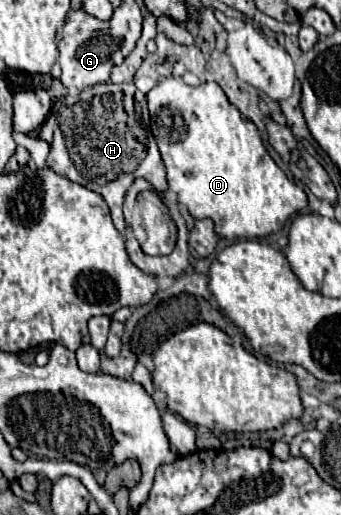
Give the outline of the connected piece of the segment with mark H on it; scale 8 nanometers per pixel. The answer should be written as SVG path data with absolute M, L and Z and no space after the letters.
M111 83L111 85L97 85L97 87L91 87L91 89L89 89L89 97L87 97L87 93L83 93L83 99L81 99L81 107L83 107L83 111L81 111L81 137L75 133L75 129L73 129L73 133L71 133L69 139L65 137L65 133L61 131L59 115L57 115L57 113L59 113L59 107L57 107L57 105L53 107L53 113L47 117L47 121L43 123L43 127L39 129L39 137L45 139L45 141L51 145L51 153L49 153L49 157L47 157L47 167L55 169L57 173L65 175L65 177L71 179L71 181L81 183L83 187L99 193L99 195L107 201L109 209L111 209L111 215L115 217L115 229L117 229L121 235L125 233L125 221L123 221L121 209L123 209L125 193L127 193L127 189L131 187L131 183L133 183L135 179L143 177L143 179L147 179L159 193L165 193L167 187L169 187L169 185L167 185L167 179L165 179L165 165L163 165L163 161L161 161L157 143L155 143L155 139L153 139L153 135L151 135L151 129L149 129L149 125L147 125L147 123L150 122L150 114L147 107L146 96L137 90L134 94L134 99L136 103L142 106L141 117L137 117L135 109L129 109L129 113L125 111L121 85L114 83Z

